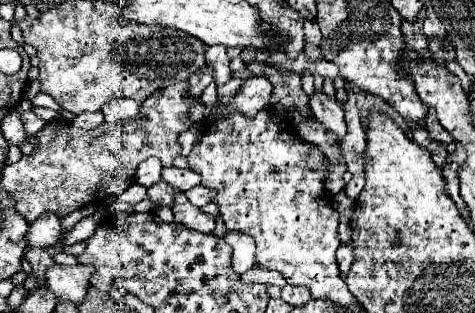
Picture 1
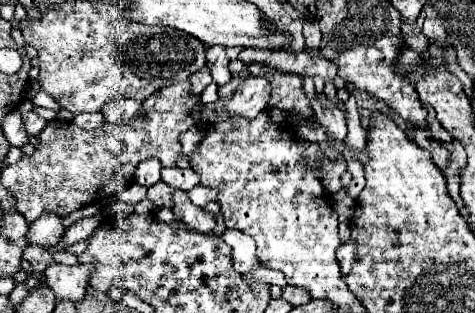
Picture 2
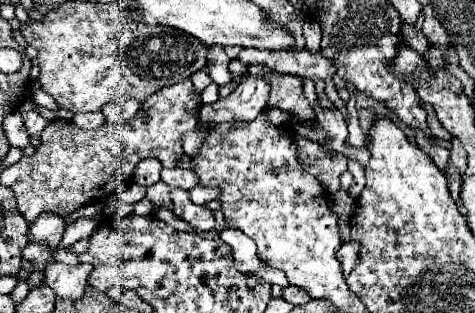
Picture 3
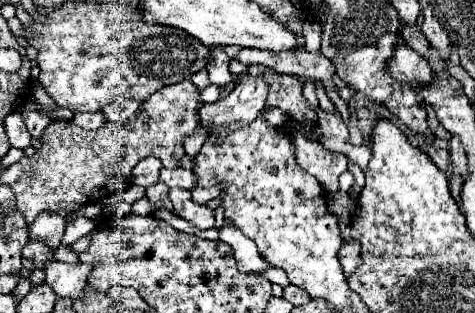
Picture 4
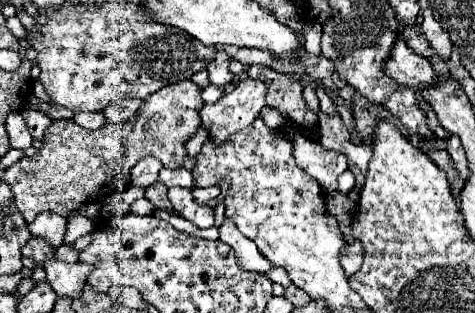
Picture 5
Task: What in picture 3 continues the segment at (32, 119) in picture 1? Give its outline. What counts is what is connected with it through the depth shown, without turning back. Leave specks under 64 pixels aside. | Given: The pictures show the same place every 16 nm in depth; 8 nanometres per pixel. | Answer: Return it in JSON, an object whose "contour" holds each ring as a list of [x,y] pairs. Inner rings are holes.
{"contour":[[[22,112],[22,120],[24,120],[24,126],[26,126],[28,134],[34,136],[34,138],[38,138],[40,132],[42,132],[42,130],[46,128],[46,124],[48,124],[48,120],[42,118],[42,116],[36,114],[36,112]]]}

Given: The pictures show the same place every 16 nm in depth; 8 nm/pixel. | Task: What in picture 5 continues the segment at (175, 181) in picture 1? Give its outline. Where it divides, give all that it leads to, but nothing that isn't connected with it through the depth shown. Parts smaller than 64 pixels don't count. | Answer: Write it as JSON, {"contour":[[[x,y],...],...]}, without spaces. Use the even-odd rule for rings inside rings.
{"contour":[[[176,168],[176,170],[160,170],[160,182],[166,186],[182,186],[182,188],[194,188],[194,176],[186,168]]]}

